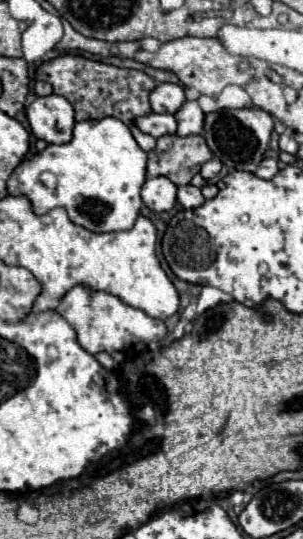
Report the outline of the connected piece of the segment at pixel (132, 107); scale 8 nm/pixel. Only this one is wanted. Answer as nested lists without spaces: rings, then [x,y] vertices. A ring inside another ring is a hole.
[[[62,55],[42,63],[42,81],[48,81],[54,87],[54,93],[66,97],[72,103],[76,121],[116,117],[122,123],[130,125],[132,119],[152,113],[148,97],[156,89],[156,81],[142,71],[120,69],[78,55]]]

